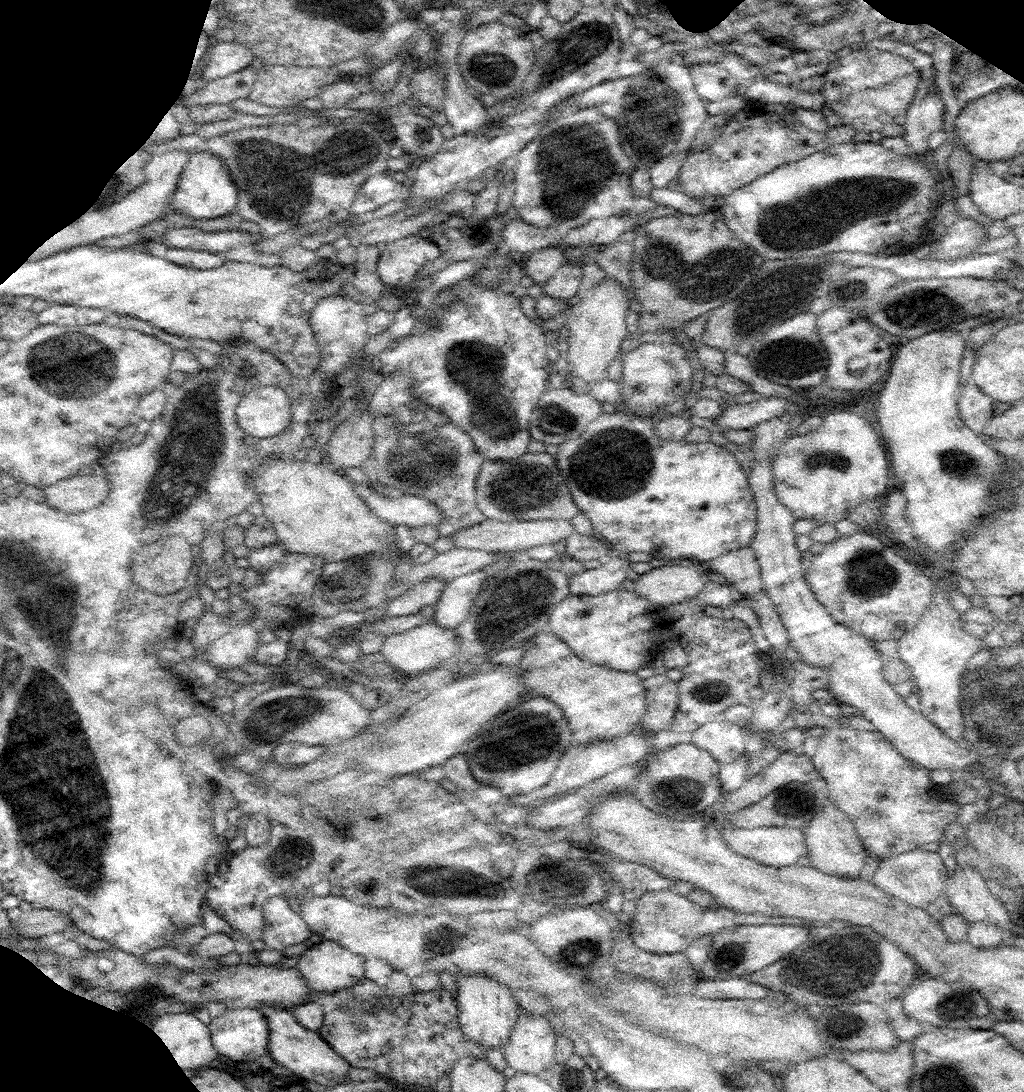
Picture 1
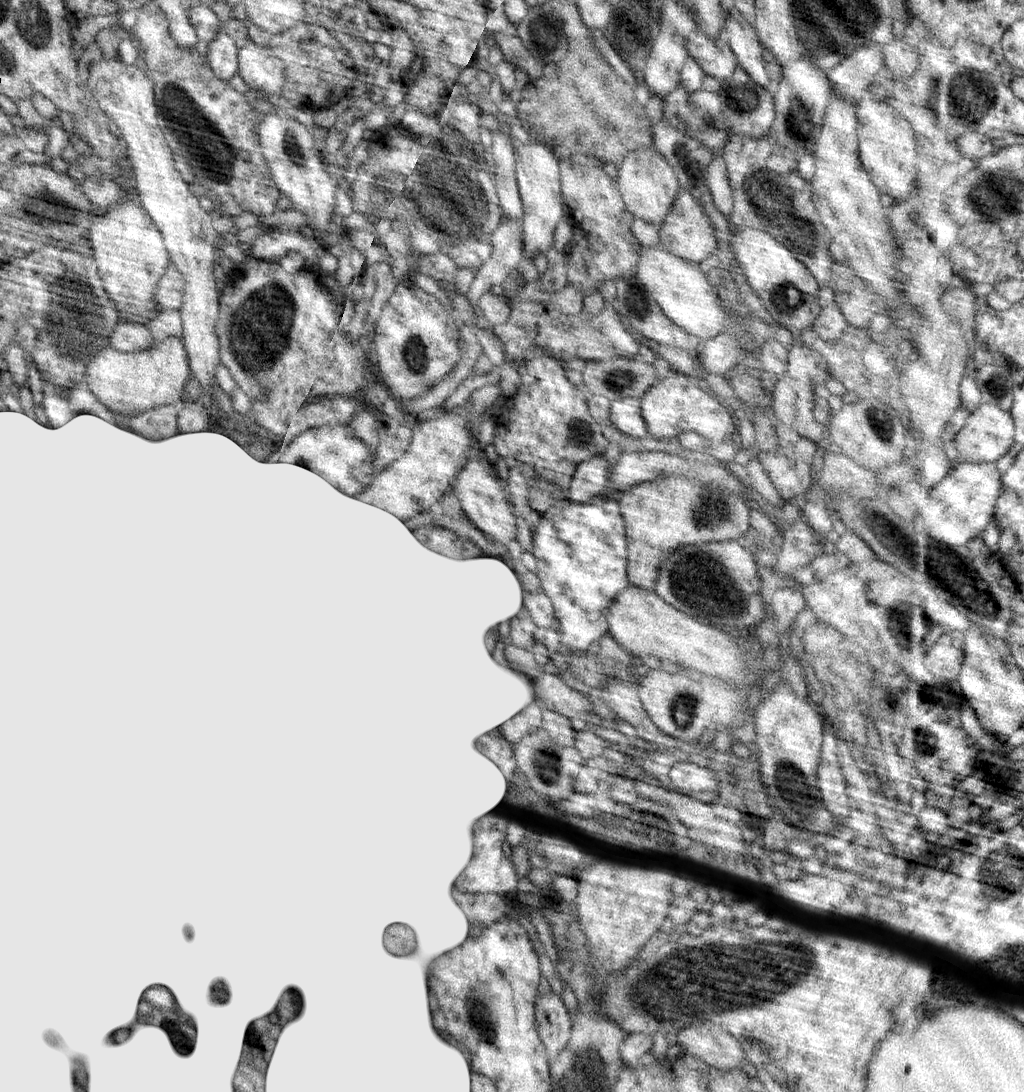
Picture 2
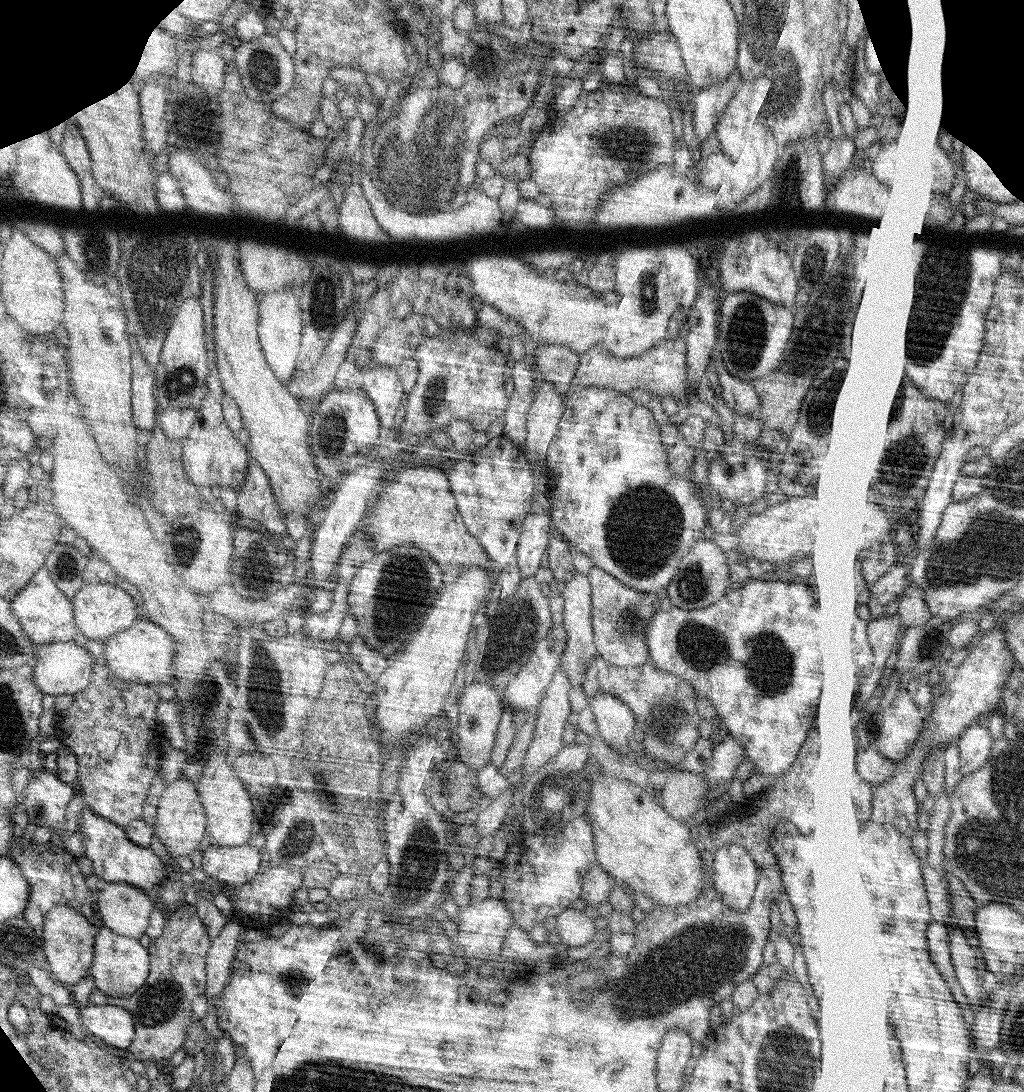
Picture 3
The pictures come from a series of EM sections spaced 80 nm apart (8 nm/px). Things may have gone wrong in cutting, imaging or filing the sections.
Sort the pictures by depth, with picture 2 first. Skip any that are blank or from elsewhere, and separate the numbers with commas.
2, 3, 1

